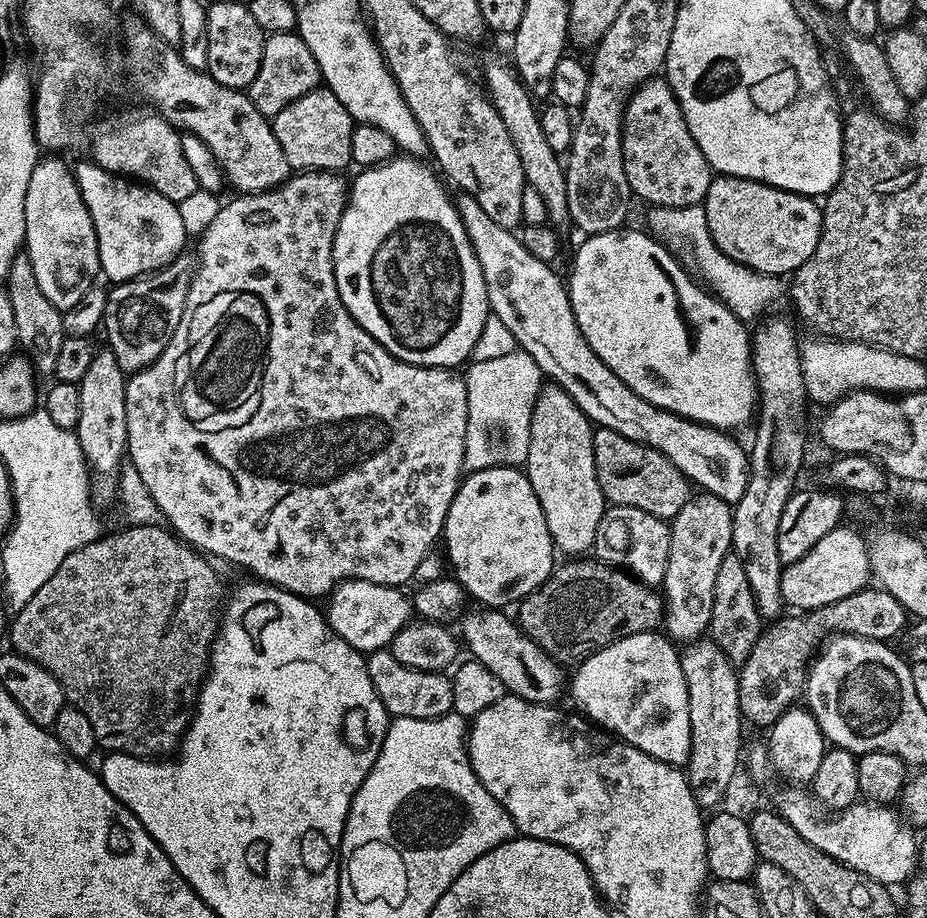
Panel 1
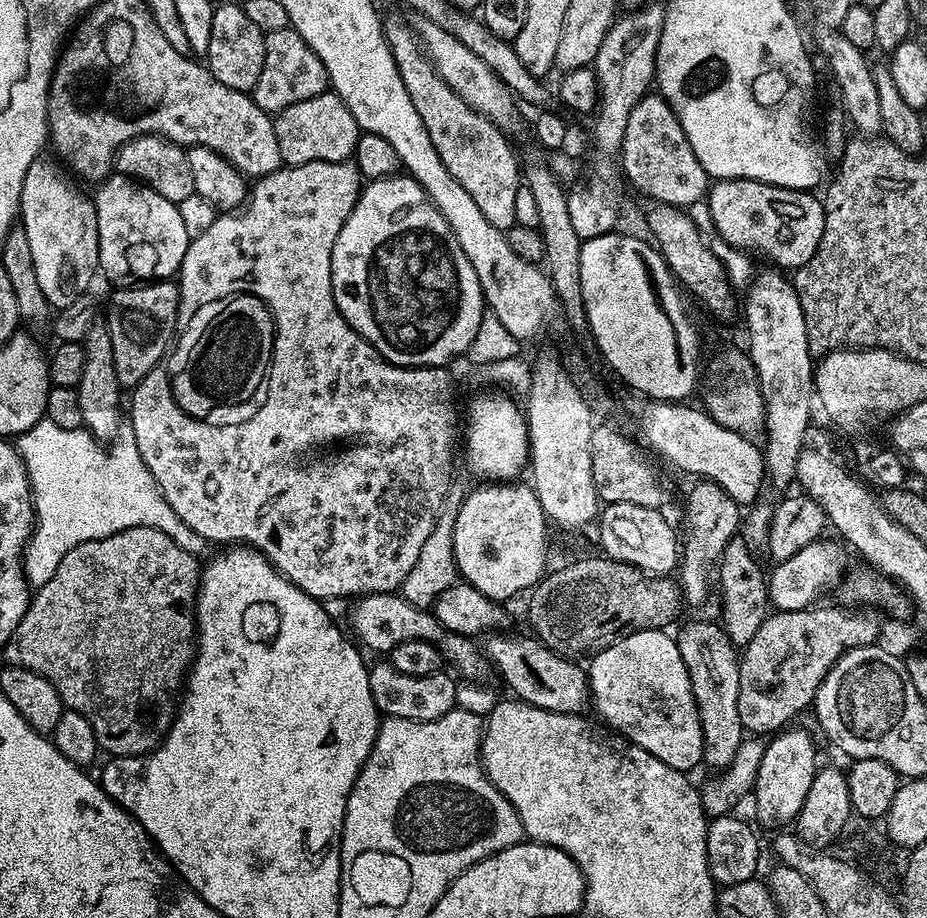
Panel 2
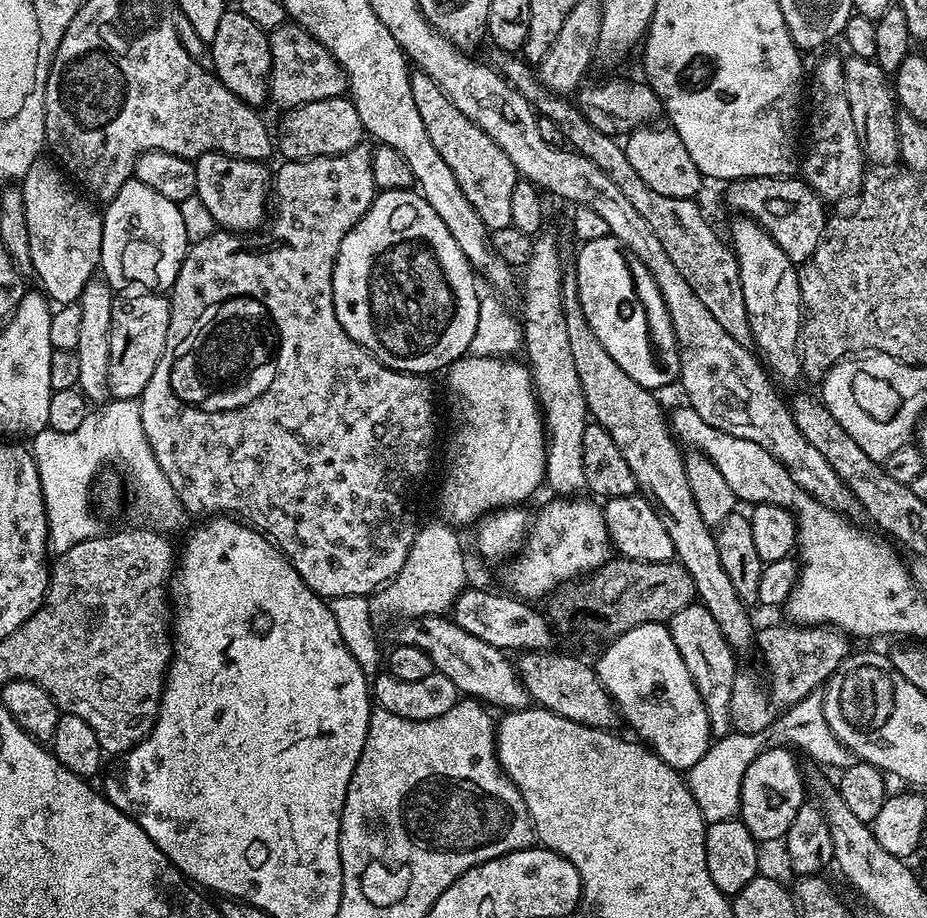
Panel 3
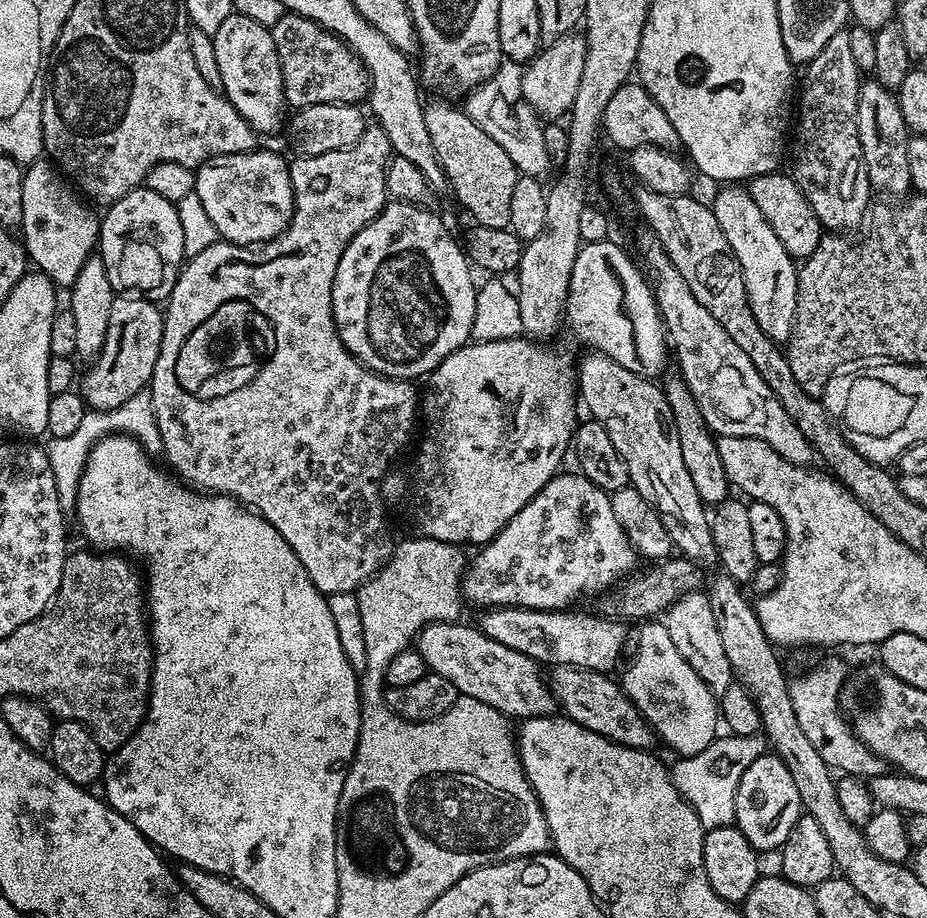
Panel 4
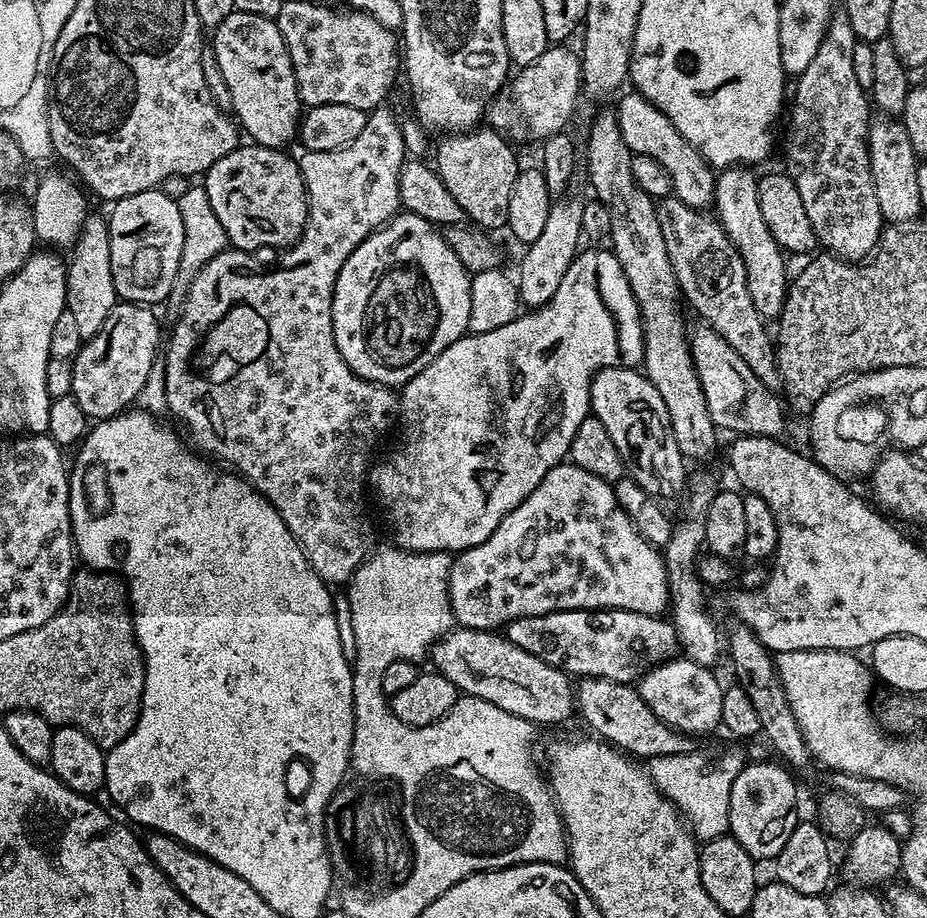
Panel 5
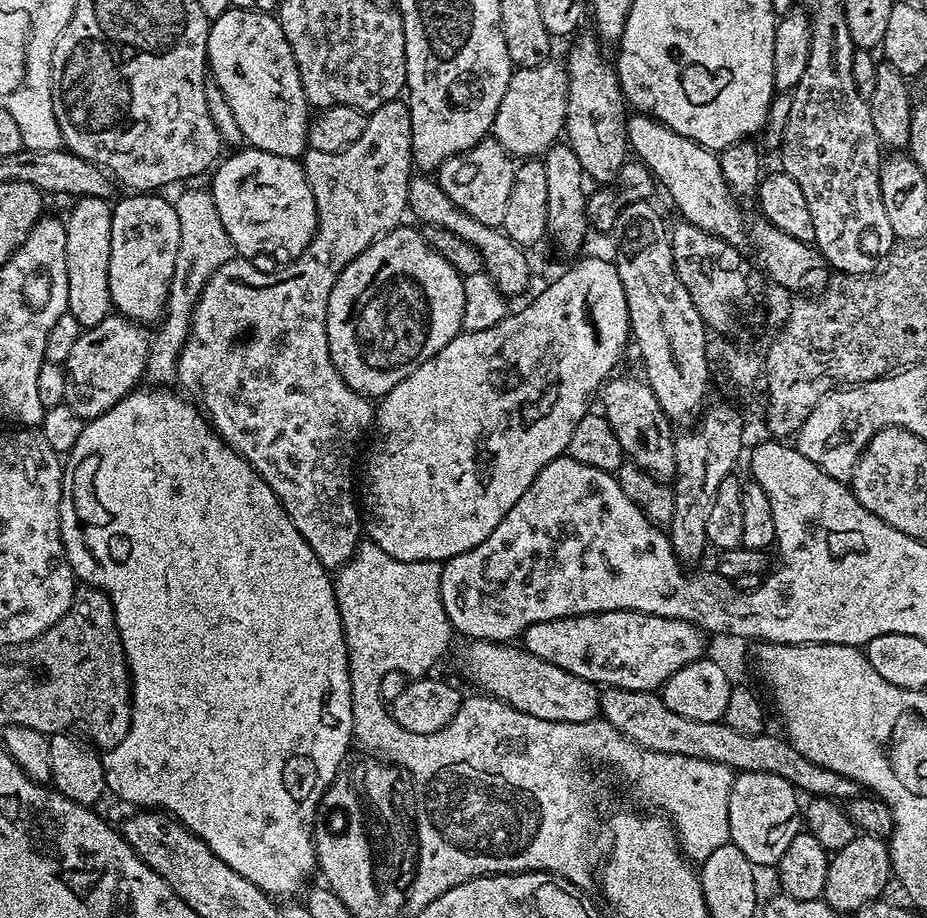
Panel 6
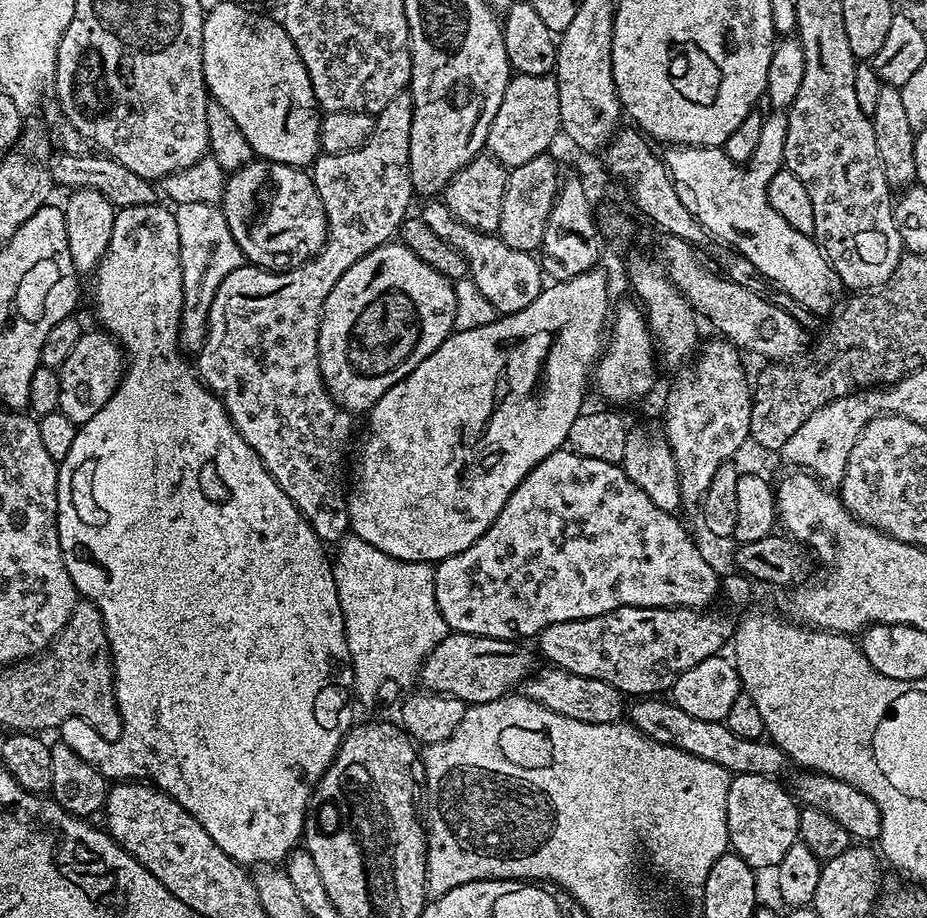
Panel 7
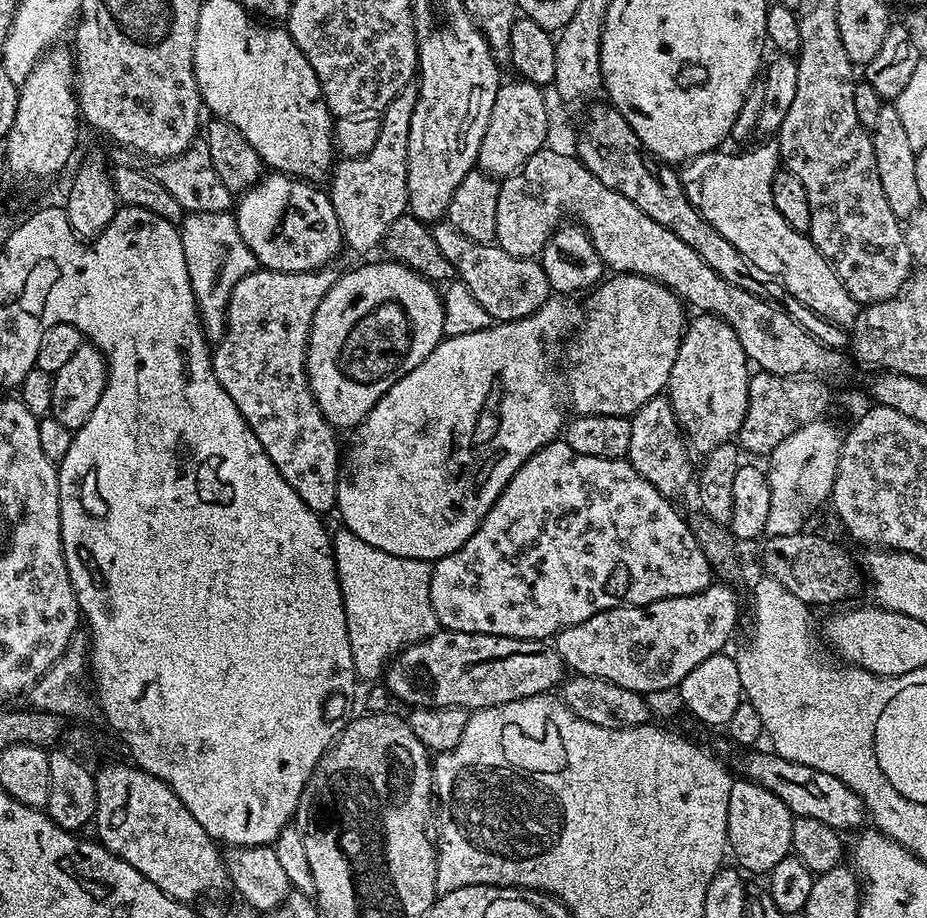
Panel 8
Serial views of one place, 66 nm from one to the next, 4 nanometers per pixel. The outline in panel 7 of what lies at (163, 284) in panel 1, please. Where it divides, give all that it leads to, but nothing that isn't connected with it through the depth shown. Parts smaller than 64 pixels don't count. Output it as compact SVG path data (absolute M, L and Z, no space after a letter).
M103 330L97 332L81 331L74 351L70 358L62 362L58 370L60 374L60 393L58 406L60 412L70 418L77 426L83 426L98 414L110 402L110 398L120 385L120 379L126 371L126 357L124 349L113 336Z

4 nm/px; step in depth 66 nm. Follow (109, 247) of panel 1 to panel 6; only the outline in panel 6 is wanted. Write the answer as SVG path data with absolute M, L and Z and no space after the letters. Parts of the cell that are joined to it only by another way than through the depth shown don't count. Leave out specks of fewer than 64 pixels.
M128 194L125 200L117 199L112 209L112 237L110 238L110 278L108 285L110 286L110 298L112 299L113 309L119 315L124 316L128 320L134 320L141 326L155 325L160 317L164 315L164 304L168 301L168 291L170 290L170 282L174 274L174 258L178 258L178 238L180 231L178 230L178 214L176 213L176 205L171 199L163 200L160 194Z

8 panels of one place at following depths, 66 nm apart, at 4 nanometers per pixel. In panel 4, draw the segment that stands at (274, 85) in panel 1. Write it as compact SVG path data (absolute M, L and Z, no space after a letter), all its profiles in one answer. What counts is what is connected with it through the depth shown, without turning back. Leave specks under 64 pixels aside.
M285 11L282 18L271 28L274 46L278 46L278 62L282 62L282 86L284 102L289 109L299 110L306 106L319 104L355 104L359 105L367 97L368 72L364 62L334 32L327 32L321 24L299 16L297 12Z

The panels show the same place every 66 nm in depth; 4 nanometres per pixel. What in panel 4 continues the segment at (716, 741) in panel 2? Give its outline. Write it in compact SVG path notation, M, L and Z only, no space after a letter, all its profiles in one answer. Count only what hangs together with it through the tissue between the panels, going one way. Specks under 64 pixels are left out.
M701 590L682 594L669 606L662 623L670 634L670 642L678 646L678 654L690 662L694 674L710 686L710 690L720 698L725 690L733 684L730 662L726 659L726 650L722 647L722 637L718 635L718 622L714 622L714 610L710 610L710 598L707 591Z

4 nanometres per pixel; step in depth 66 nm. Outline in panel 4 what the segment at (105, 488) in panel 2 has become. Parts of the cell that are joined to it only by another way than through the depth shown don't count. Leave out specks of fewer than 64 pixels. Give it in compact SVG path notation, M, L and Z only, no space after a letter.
M145 390L134 394L134 398L130 398L130 402L122 402L122 406L109 412L89 410L86 418L82 418L78 430L74 430L74 434L68 435L67 438L47 441L46 451L50 470L54 470L54 482L58 490L58 498L64 509L72 510L76 507L78 482L82 478L82 470L86 466L86 458L90 454L90 450L103 436L113 434L131 434L148 450L160 448L160 431L154 418L154 402L151 391Z

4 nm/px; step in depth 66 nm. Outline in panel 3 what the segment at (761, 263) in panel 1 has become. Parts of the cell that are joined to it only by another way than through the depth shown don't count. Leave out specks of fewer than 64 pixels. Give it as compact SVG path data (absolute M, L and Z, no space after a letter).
M748 176L744 180L734 180L727 185L724 196L732 208L741 208L743 215L757 220L782 246L782 254L792 259L793 264L799 266L810 259L818 242L824 237L826 223L825 201L821 200L809 184L803 179L792 176Z

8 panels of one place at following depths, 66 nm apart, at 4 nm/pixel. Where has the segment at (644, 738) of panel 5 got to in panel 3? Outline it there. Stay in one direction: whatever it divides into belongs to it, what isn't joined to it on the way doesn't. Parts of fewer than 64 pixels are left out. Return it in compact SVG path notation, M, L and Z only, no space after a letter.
M556 651L519 653L515 666L529 697L539 707L548 708L562 718L582 722L591 728L615 729L615 724L619 725L622 717L612 695L602 686L595 667L576 656L567 656L564 652Z

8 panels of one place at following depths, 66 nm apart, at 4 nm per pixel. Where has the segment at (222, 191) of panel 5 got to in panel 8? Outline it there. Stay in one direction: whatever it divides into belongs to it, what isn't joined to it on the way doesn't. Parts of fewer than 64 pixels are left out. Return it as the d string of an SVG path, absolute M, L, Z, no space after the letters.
M269 171L261 176L257 184L253 184L235 201L234 215L242 242L246 242L254 254L257 265L270 272L315 272L327 269L340 248L345 247L344 235L327 191L315 183L285 176L282 172Z

